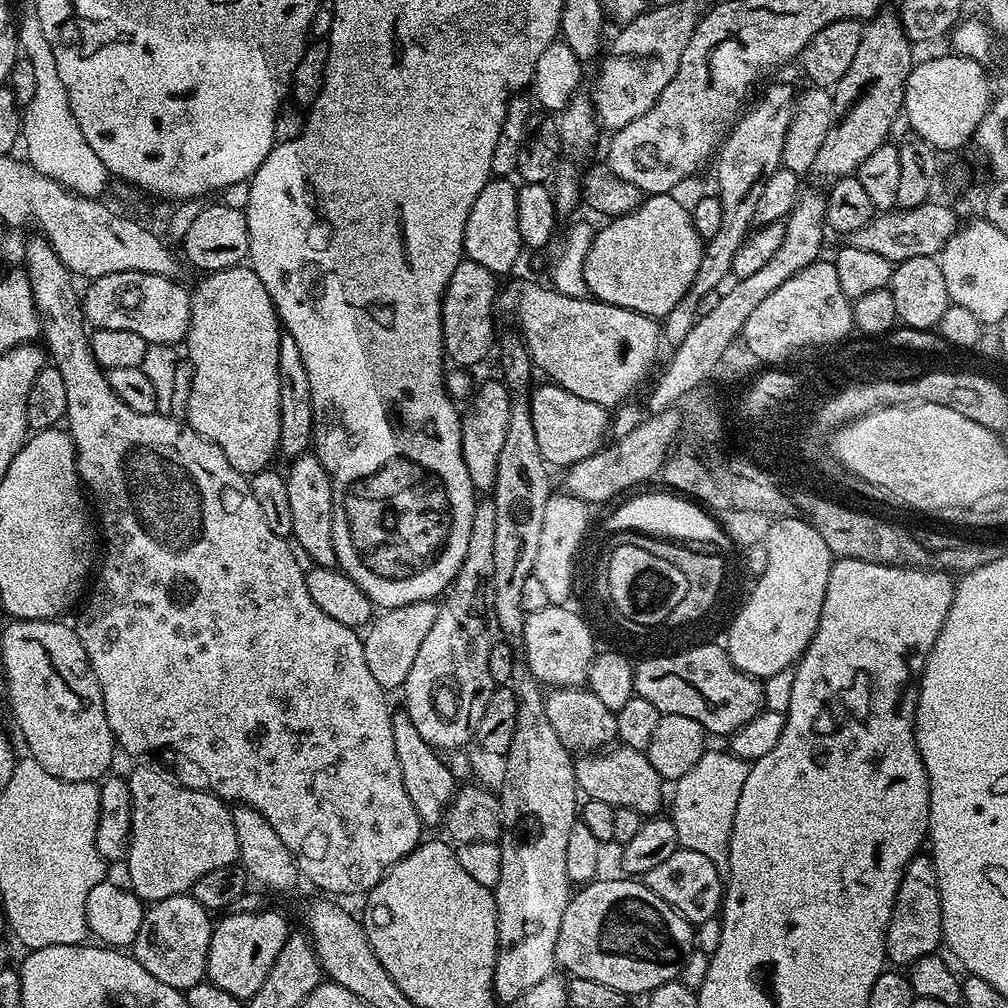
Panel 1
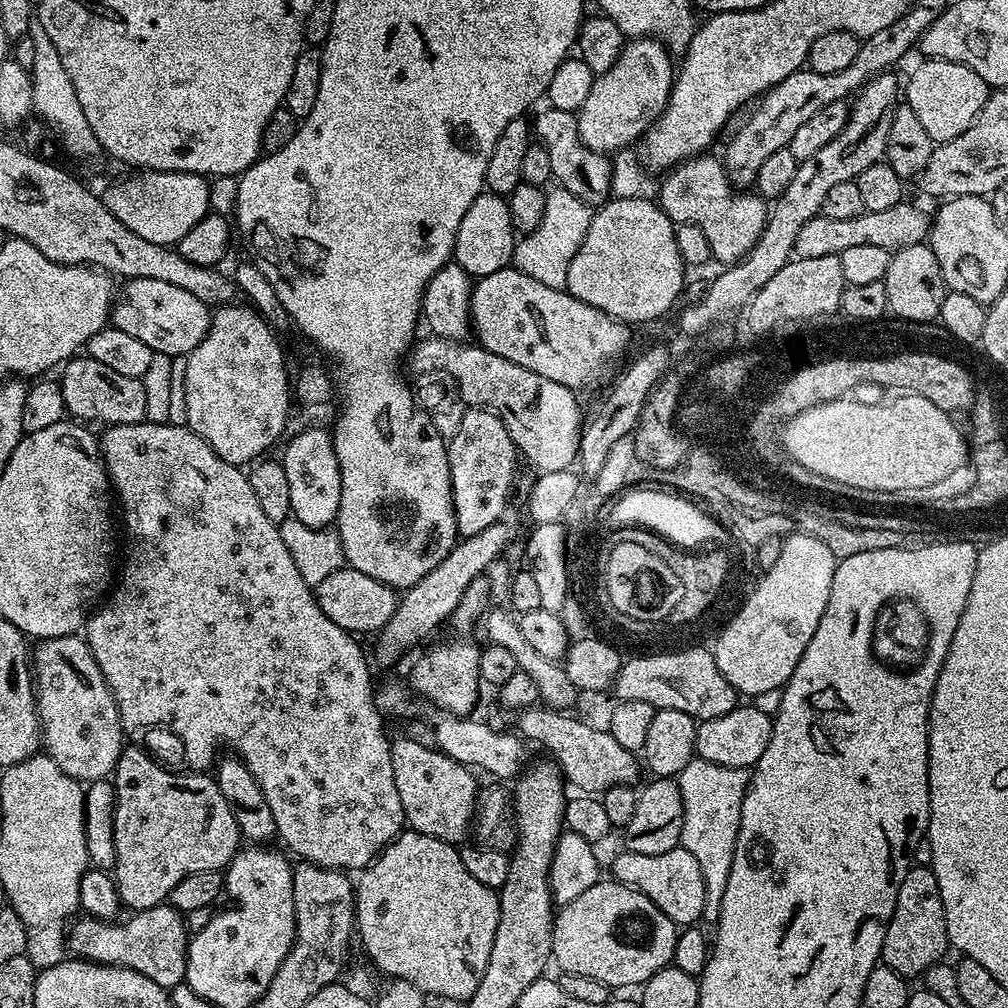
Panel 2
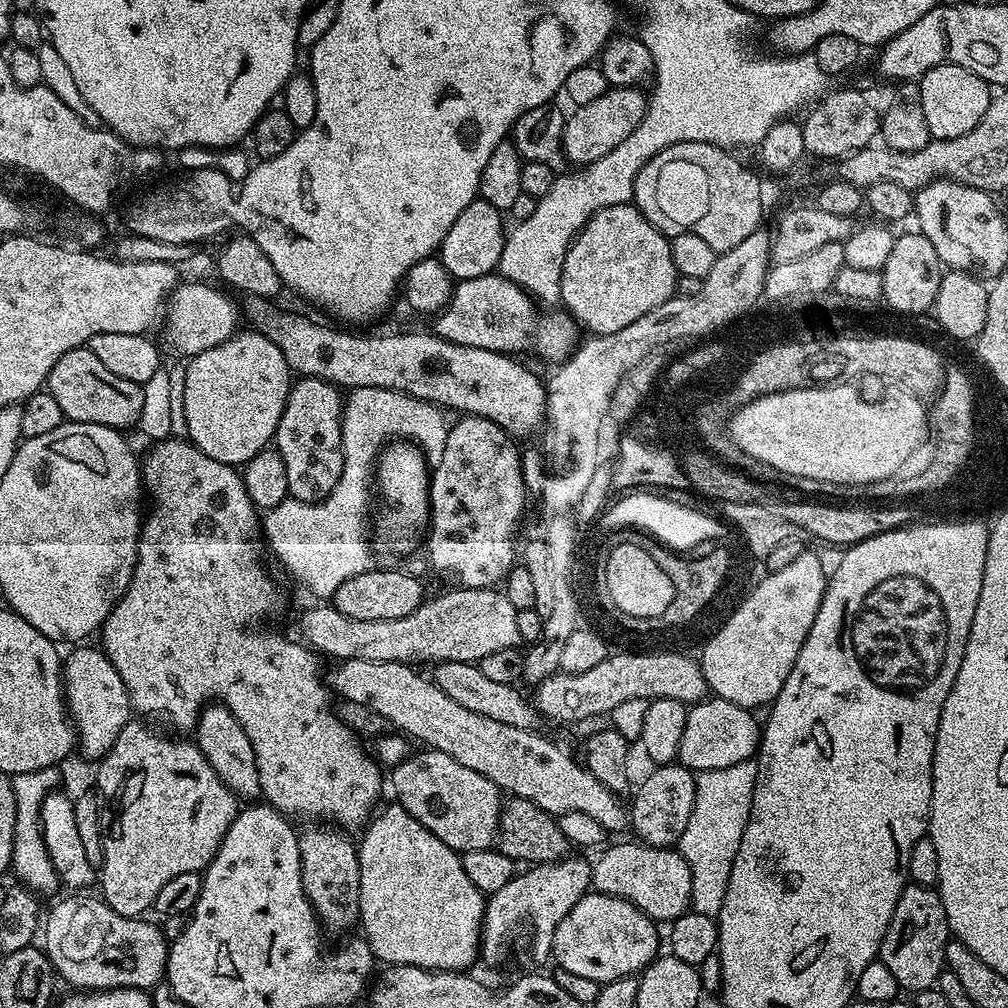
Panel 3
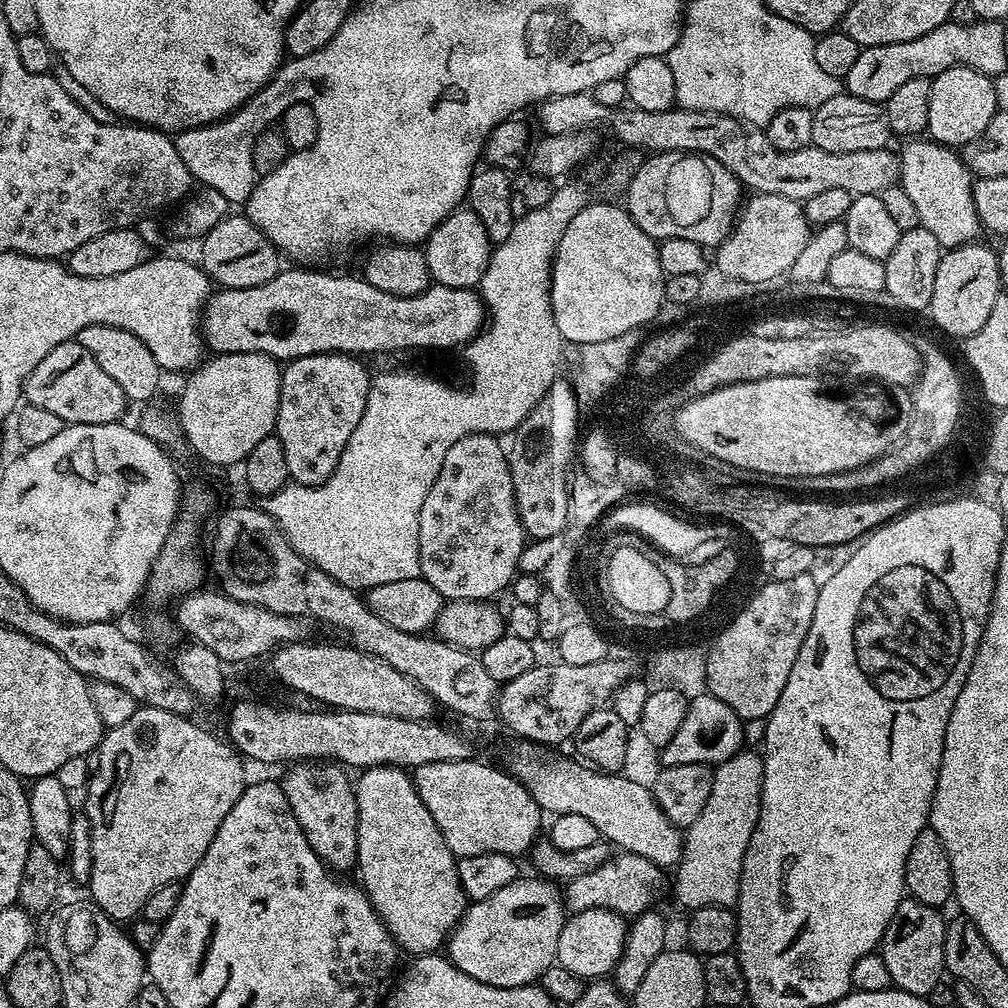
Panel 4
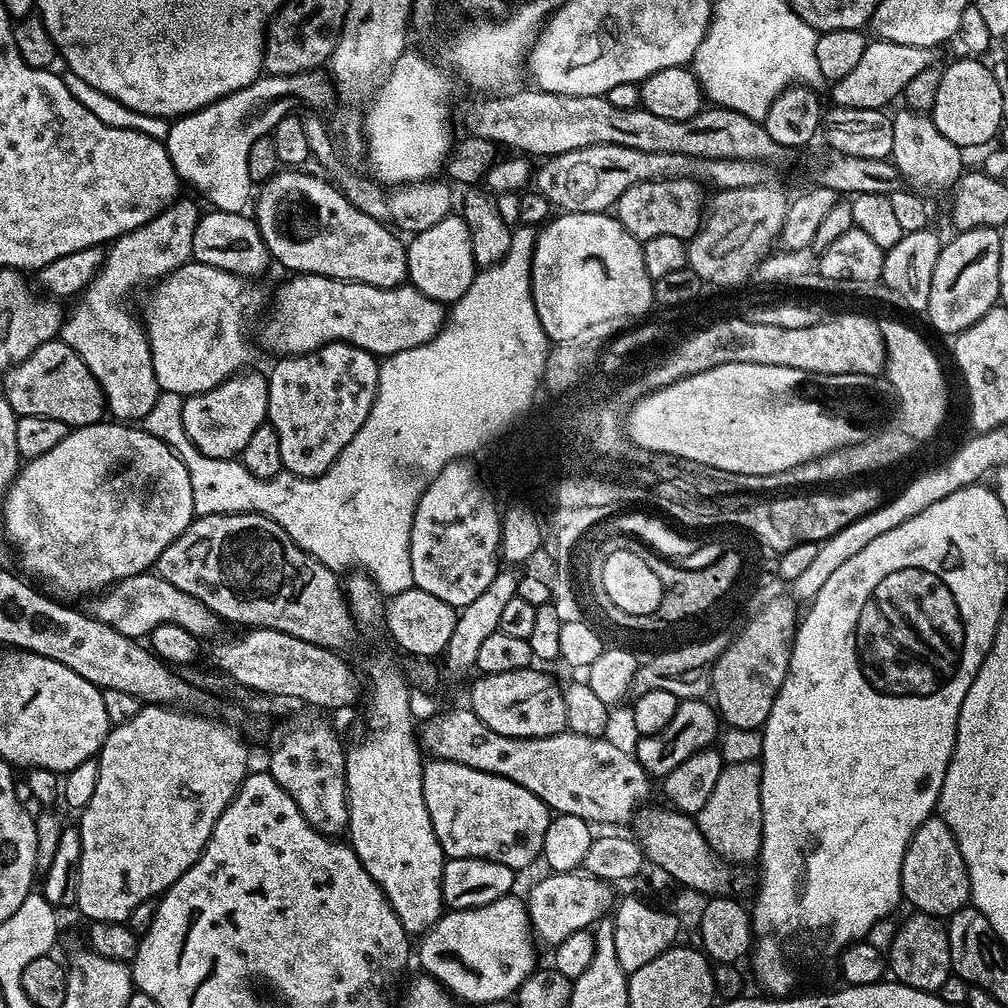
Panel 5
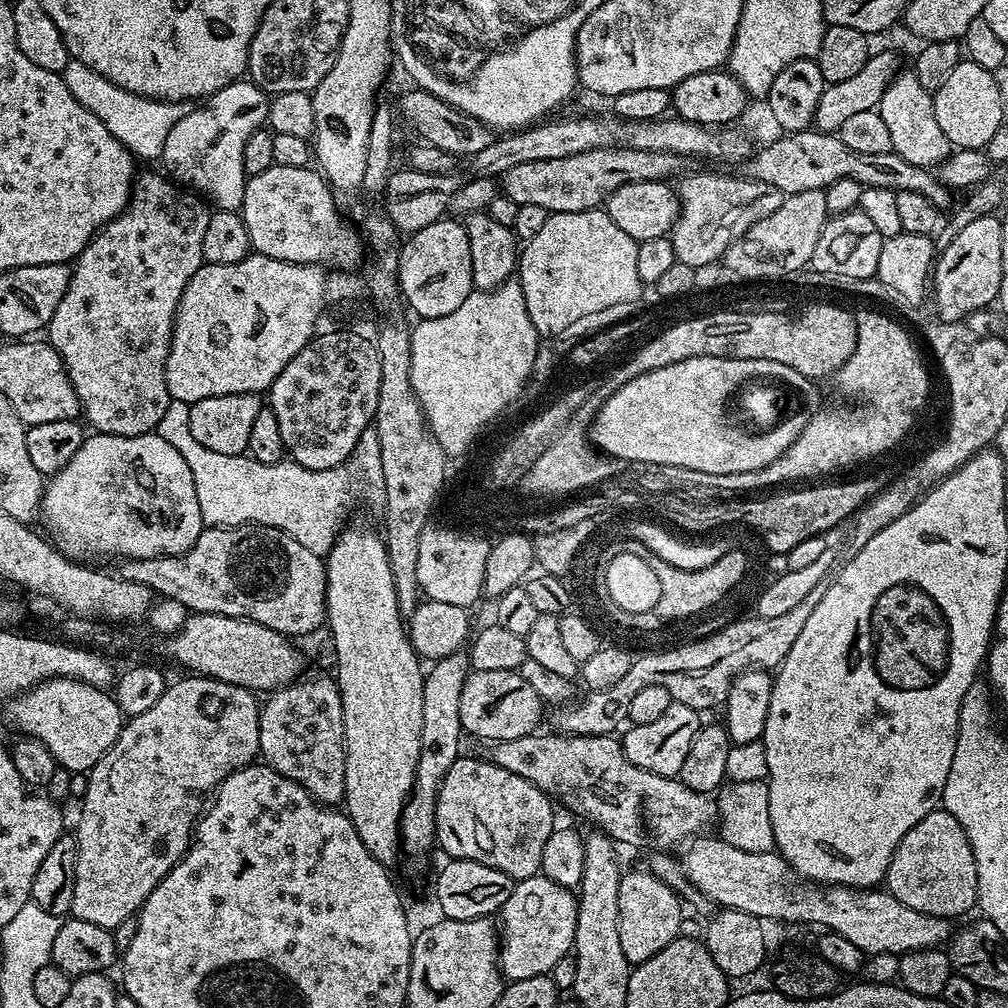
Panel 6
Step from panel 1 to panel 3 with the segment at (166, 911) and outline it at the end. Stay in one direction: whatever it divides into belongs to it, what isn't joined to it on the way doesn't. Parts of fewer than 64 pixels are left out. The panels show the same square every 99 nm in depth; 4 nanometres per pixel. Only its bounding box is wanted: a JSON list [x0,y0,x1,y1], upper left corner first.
[42,894,170,992]

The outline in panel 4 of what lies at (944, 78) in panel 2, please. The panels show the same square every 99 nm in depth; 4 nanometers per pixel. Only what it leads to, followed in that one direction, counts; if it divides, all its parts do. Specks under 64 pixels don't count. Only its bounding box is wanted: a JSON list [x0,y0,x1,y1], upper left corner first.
[927,66,998,146]

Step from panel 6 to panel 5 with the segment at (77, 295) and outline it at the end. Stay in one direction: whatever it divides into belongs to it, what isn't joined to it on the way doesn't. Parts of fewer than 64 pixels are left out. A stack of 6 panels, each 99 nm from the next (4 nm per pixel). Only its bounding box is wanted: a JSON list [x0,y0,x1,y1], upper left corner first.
[59,199,202,422]

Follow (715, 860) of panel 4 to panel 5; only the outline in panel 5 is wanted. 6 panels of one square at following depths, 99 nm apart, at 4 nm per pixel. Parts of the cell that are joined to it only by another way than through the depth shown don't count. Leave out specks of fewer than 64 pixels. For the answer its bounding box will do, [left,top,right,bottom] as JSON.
[698,760,762,865]

